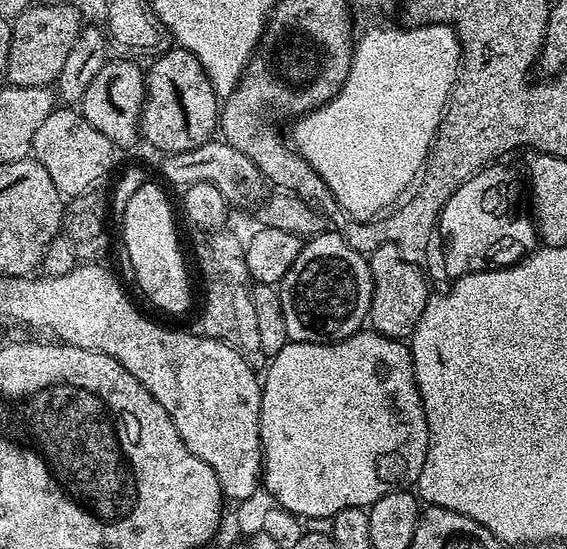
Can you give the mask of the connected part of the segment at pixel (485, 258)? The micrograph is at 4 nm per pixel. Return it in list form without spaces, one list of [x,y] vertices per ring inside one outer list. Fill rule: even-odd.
[[[489,164],[466,180],[446,200],[440,213],[438,238],[444,241],[444,270],[455,280],[474,270],[494,270],[512,266],[524,246],[538,244],[535,225],[526,226],[522,220],[502,218],[502,200],[512,194],[512,184],[522,184],[518,174],[504,164]],[[510,222],[520,224],[516,230]]]

